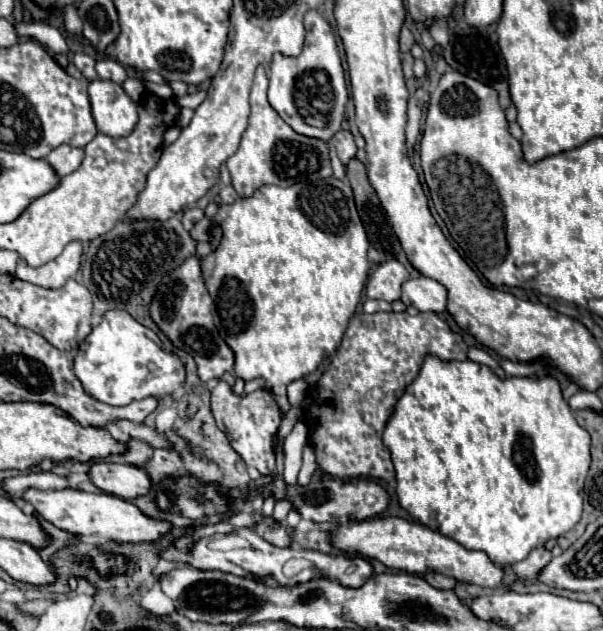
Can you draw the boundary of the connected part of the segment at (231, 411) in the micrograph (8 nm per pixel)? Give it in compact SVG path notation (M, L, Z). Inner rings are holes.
M220 379L212 391L212 413L218 427L220 423L224 425L224 431L230 437L230 445L236 449L236 453L240 453L246 465L256 467L262 475L272 473L275 467L274 435L278 433L282 420L282 412L274 395L268 389L256 389L250 395L236 395L232 387Z

